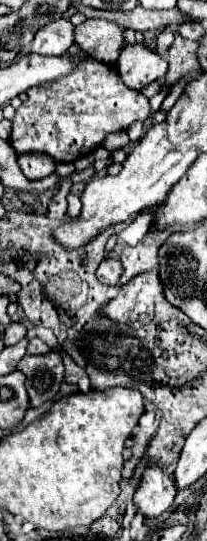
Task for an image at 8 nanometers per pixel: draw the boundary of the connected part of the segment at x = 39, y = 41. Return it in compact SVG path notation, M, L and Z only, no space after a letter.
M58 19L38 29L32 41L32 51L38 55L62 55L74 43L74 25L66 19Z

